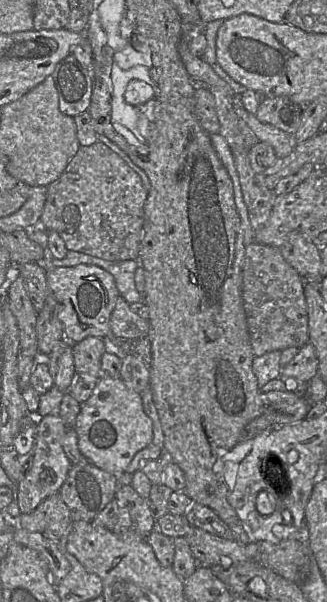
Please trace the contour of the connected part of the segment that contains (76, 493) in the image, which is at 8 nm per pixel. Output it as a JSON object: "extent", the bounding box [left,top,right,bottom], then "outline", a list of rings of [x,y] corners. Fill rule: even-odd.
{"extent":[59,460,117,522],"outline":[[[86,460],[85,463],[71,465],[59,494],[69,507],[73,521],[91,522],[115,498],[117,489],[116,475],[104,471]]]}

